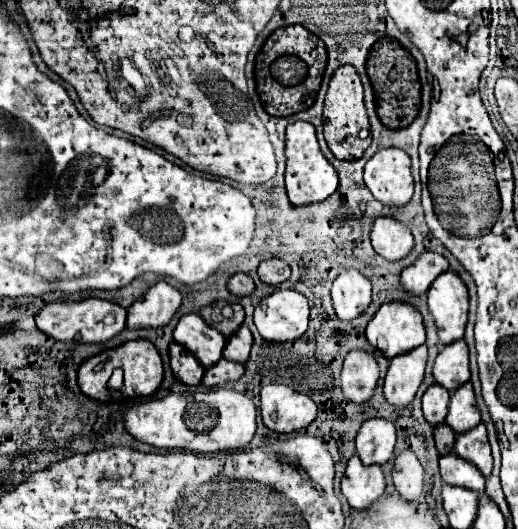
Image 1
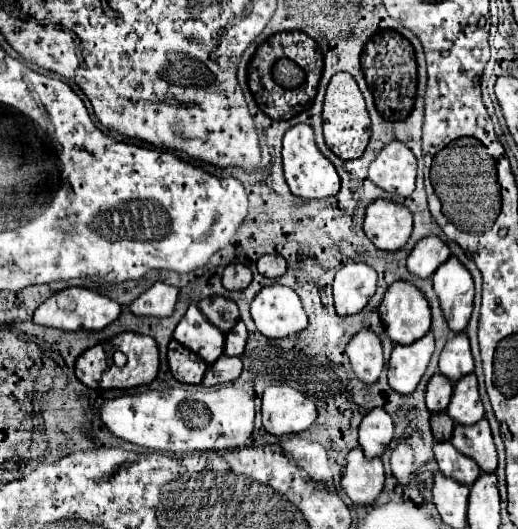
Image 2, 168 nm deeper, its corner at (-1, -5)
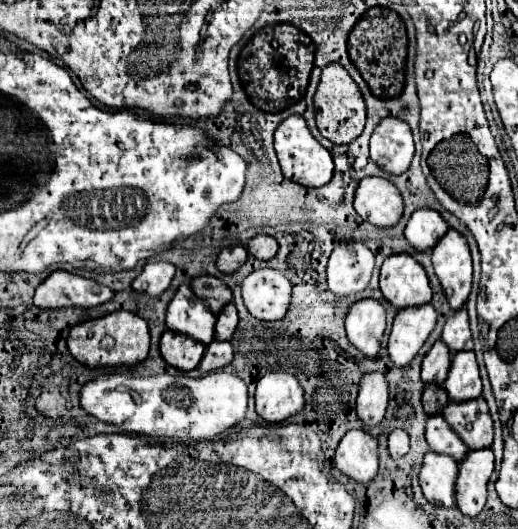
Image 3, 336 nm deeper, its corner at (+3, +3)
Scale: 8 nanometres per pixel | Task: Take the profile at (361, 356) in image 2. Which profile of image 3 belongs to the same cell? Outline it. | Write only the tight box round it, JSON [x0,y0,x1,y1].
[345,297,385,357]

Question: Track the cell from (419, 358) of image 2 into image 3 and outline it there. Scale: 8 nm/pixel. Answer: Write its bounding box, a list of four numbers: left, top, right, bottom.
[389,303,437,365]

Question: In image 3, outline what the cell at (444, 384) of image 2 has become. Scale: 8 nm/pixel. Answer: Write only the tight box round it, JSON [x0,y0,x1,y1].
[421,339,451,385]

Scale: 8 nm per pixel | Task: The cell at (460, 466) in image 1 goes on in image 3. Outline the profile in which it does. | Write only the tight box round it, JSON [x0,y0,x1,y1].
[425,413,467,461]

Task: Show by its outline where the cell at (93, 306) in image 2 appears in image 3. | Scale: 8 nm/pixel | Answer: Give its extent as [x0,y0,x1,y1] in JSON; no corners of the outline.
[35,271,113,309]

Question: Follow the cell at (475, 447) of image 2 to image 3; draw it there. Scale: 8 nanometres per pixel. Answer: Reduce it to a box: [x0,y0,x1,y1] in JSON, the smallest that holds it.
[443,397,493,449]

